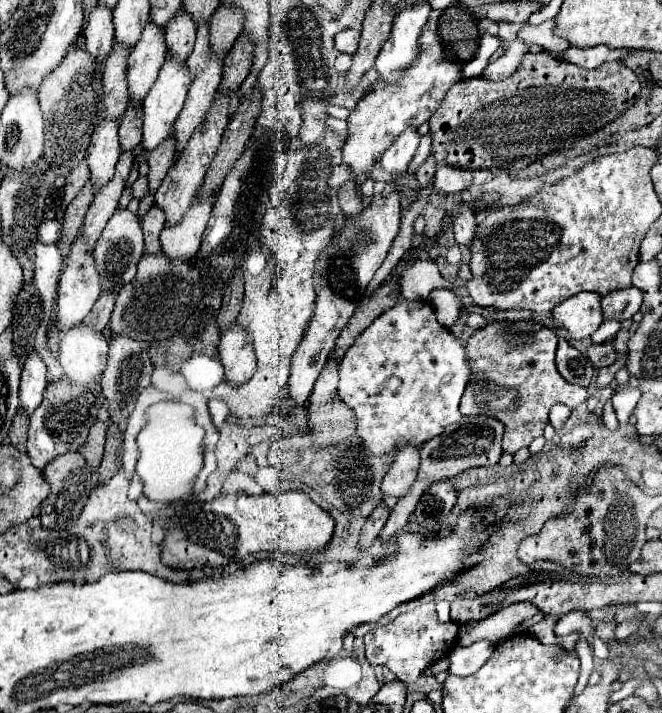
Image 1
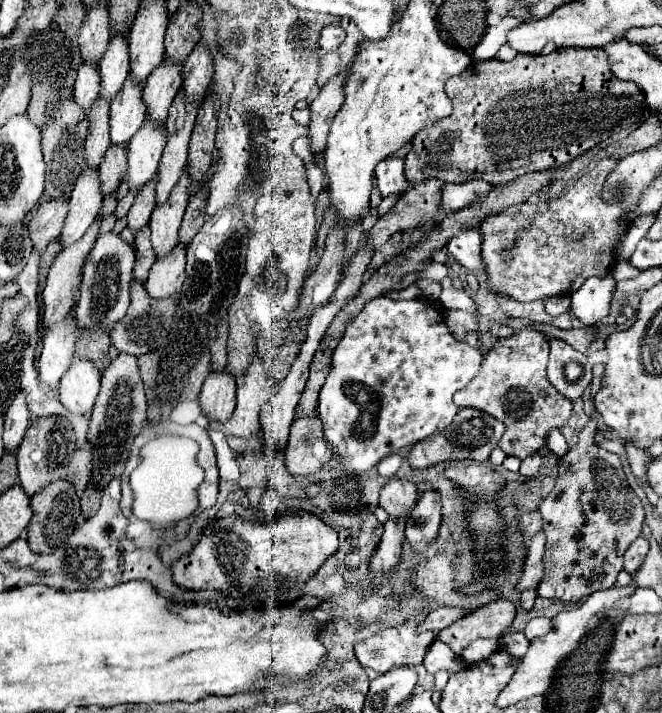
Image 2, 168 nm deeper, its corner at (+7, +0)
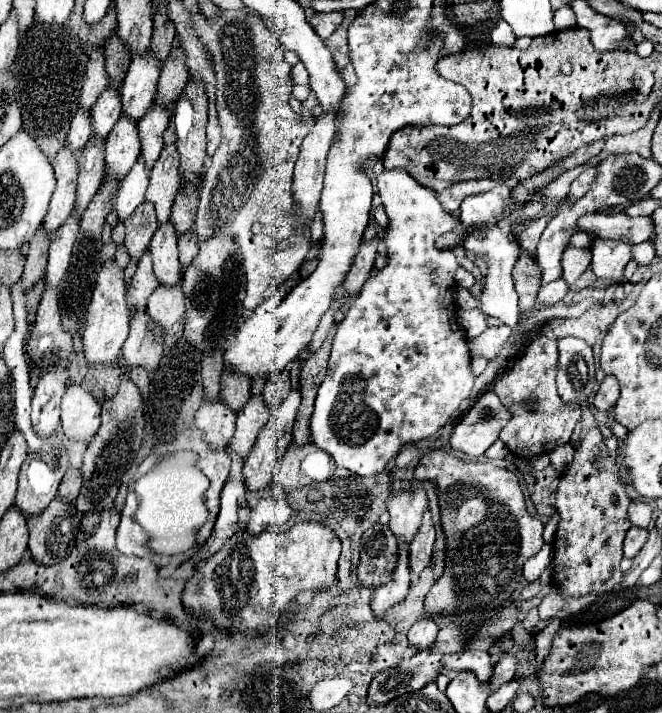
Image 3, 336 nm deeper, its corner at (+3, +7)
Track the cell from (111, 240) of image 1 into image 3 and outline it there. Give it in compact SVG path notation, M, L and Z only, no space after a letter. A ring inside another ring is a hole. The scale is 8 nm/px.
M114 258L102 264L98 278L96 278L96 288L92 292L92 300L86 312L86 324L82 330L82 344L84 344L84 354L88 364L114 364L116 356L122 350L122 344L128 336L130 330L130 308L126 306L126 292L128 284L124 280L124 270L118 266Z

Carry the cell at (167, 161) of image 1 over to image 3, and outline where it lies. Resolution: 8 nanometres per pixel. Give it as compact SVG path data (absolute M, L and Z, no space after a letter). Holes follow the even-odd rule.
M142 202L138 210L134 210L130 218L126 218L124 226L126 226L124 244L130 252L130 258L138 260L140 254L150 246L152 234L158 228L158 220L154 218L154 206L150 206L150 202Z

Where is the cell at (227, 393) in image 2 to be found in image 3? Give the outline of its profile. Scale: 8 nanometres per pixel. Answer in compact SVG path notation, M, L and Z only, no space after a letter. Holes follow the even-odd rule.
M204 398L194 414L194 424L204 430L204 438L212 448L226 448L236 428L236 414L222 398Z

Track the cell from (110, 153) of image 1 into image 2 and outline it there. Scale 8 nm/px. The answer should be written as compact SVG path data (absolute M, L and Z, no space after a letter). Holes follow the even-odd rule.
M84 169L82 177L76 181L76 187L72 191L70 209L58 239L62 249L76 243L86 233L86 229L94 223L100 207L102 195L98 193L98 173L90 173L90 169Z

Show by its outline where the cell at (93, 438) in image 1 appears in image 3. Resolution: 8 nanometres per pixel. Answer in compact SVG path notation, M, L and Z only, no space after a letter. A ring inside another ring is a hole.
M70 468L68 474L62 478L60 482L60 488L58 488L58 496L66 502L72 502L76 500L78 492L80 492L80 486L82 486L82 476L80 476L80 470L78 468Z

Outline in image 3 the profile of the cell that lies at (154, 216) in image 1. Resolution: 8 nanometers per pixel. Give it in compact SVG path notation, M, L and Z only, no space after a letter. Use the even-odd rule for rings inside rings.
M146 248L146 254L142 254L142 258L138 262L138 270L136 270L132 284L130 284L130 290L128 290L128 306L132 310L146 308L146 300L156 290L156 286L158 286L158 280L154 278L150 250Z

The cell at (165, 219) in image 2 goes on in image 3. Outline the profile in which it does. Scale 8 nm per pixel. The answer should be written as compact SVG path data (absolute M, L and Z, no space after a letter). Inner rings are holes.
M166 222L166 226L158 226L150 242L150 252L154 258L154 274L158 282L164 286L172 286L182 280L182 266L178 260L176 240L178 232L174 230L172 222Z

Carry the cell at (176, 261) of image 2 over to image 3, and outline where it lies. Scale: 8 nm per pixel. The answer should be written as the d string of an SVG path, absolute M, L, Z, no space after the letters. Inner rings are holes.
M182 284L158 286L148 298L148 314L164 328L166 346L172 346L178 338L182 338L186 322L184 298L186 296L182 294Z

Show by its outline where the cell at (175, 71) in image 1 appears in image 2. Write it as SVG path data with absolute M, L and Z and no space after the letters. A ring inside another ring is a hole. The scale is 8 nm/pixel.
M146 119L138 137L128 145L128 185L132 189L142 189L158 171L158 161L162 157L162 145L166 137L162 137L164 125L154 125L154 121Z

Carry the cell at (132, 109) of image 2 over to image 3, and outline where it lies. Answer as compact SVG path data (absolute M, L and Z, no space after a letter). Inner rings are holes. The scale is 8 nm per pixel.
M126 114L120 116L110 132L110 138L106 138L106 174L114 176L116 180L122 180L140 156L138 122L130 122L130 118L124 116Z

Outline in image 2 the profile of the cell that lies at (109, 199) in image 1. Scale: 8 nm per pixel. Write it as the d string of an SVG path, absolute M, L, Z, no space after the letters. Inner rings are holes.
M92 223L90 229L84 233L84 237L80 241L76 241L74 245L66 247L64 251L58 253L58 257L54 259L52 267L50 267L50 273L48 273L48 279L46 279L46 285L44 285L44 291L42 291L42 323L44 327L50 327L54 323L60 323L66 313L72 311L72 305L74 305L74 293L78 289L78 281L80 281L80 271L82 271L82 265L84 265L84 259L88 255L88 251L92 249L94 241L96 241L96 235L98 235L98 227L100 223Z

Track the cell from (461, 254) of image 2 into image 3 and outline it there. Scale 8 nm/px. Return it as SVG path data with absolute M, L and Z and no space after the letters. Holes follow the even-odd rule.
M504 222L504 226L492 226L490 230L484 230L482 234L474 234L474 236L468 236L464 240L464 250L476 258L482 258L488 266L488 274L486 274L486 282L484 282L484 290L482 290L482 296L480 298L474 298L470 291L463 287L457 287L454 293L454 301L460 308L478 308L482 310L484 314L488 316L494 316L498 320L502 320L504 324L508 326L516 326L518 322L518 294L514 290L514 284L512 284L512 268L518 260L518 244L514 244L514 240L510 240L510 222Z

